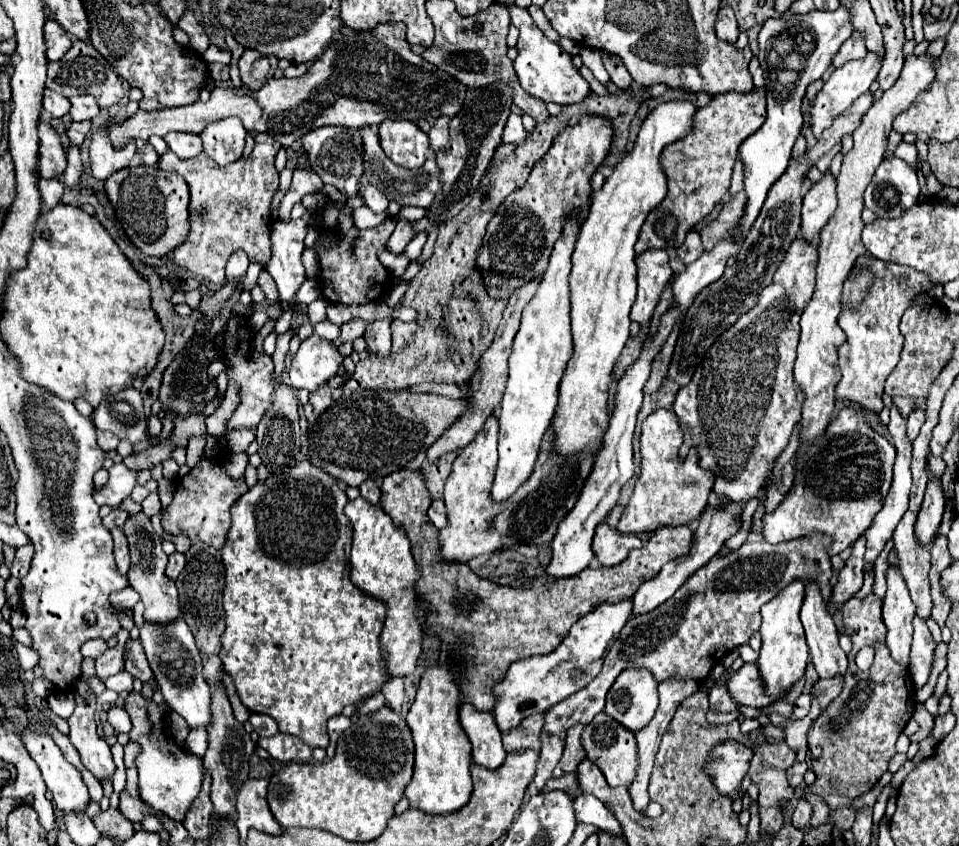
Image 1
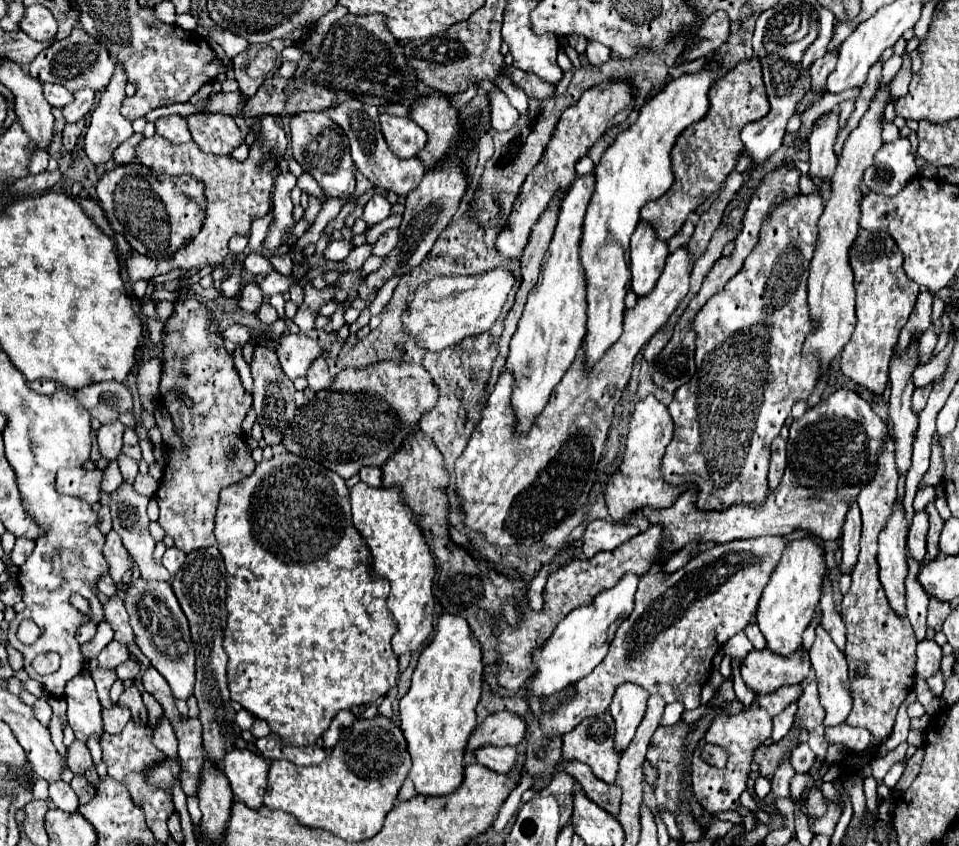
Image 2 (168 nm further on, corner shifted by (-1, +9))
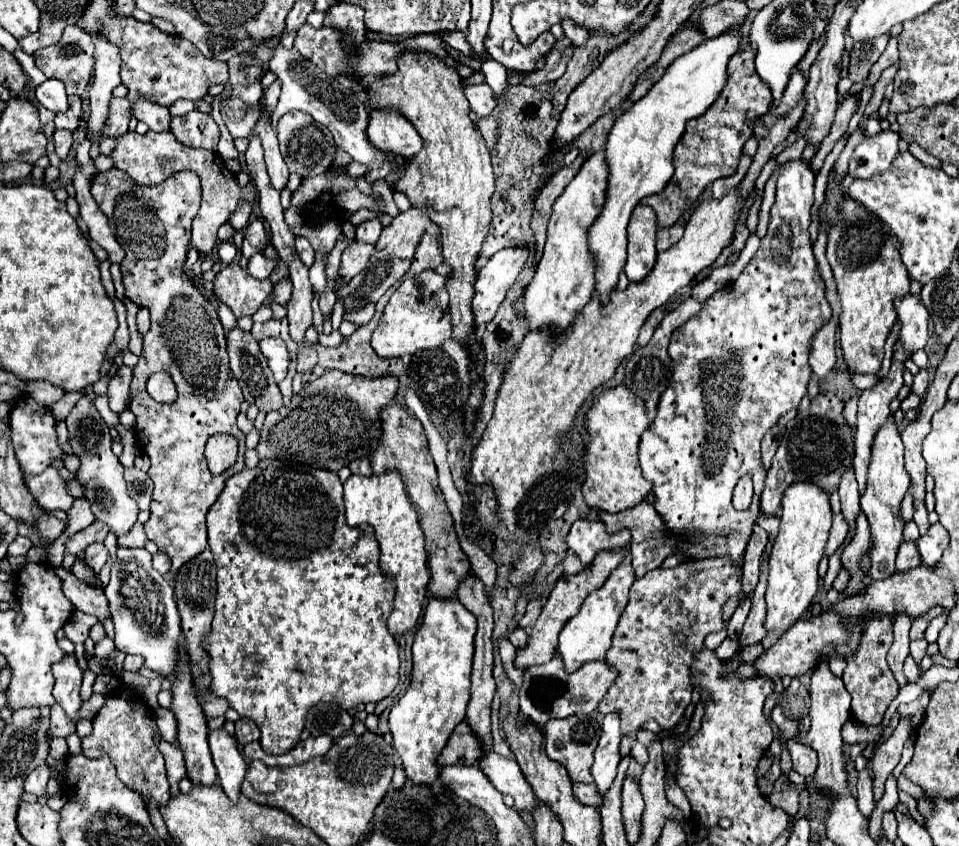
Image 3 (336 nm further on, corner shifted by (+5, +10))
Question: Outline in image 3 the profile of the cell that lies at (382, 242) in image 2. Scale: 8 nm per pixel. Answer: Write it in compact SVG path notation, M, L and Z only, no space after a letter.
M352 242L344 254L342 254L342 264L340 264L340 276L344 282L352 280L370 260L370 254L374 252L374 244L364 244L364 242Z

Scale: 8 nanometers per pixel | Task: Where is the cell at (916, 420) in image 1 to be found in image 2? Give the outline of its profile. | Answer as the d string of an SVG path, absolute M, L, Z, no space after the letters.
M924 385L924 387L918 387L914 391L914 395L912 395L912 409L914 409L914 413L920 413L924 409L924 405L928 401L928 395L930 395L930 389L932 389L932 385Z

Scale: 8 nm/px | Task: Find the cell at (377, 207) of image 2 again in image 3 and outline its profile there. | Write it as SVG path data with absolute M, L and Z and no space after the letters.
M370 218L356 226L356 240L358 242L376 242L380 232L382 232L380 218Z

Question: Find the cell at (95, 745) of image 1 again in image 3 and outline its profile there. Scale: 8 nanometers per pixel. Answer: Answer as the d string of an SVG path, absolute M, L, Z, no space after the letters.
M66 656L60 664L52 664L52 674L56 678L54 684L54 700L62 706L66 716L72 722L78 722L80 716L80 686L82 686L82 670L76 664L74 656Z

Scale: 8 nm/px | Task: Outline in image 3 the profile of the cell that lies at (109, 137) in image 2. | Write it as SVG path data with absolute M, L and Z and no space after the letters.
M104 36L94 40L96 46L96 70L90 86L90 118L86 124L90 140L90 156L100 156L100 136L108 118L112 90L120 86L120 52Z

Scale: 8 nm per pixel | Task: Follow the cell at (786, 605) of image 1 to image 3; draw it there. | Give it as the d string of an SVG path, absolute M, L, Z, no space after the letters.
M800 482L792 484L782 498L780 532L776 536L770 560L768 560L768 588L766 588L766 620L764 628L782 636L790 626L794 626L810 608L818 592L818 562L824 556L824 546L828 540L828 530L832 524L832 510L828 494L816 484Z

